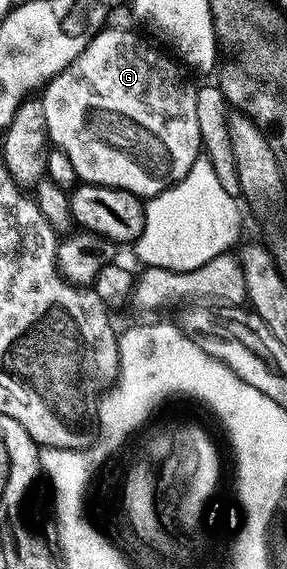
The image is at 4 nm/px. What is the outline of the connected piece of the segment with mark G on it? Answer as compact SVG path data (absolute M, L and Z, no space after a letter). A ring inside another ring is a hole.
M104 26L95 33L95 37L85 46L85 50L70 66L61 70L52 80L48 80L41 92L43 109L45 110L45 126L47 127L47 139L54 147L61 151L73 162L73 170L77 170L80 181L84 184L97 184L101 188L120 188L126 192L132 192L140 198L150 198L164 192L166 188L173 187L177 182L189 174L193 162L201 154L201 126L197 118L197 92L196 85L191 85L183 77L184 69L178 63L174 64L163 52L158 52L151 44L146 44L135 32L127 28L110 28Z

